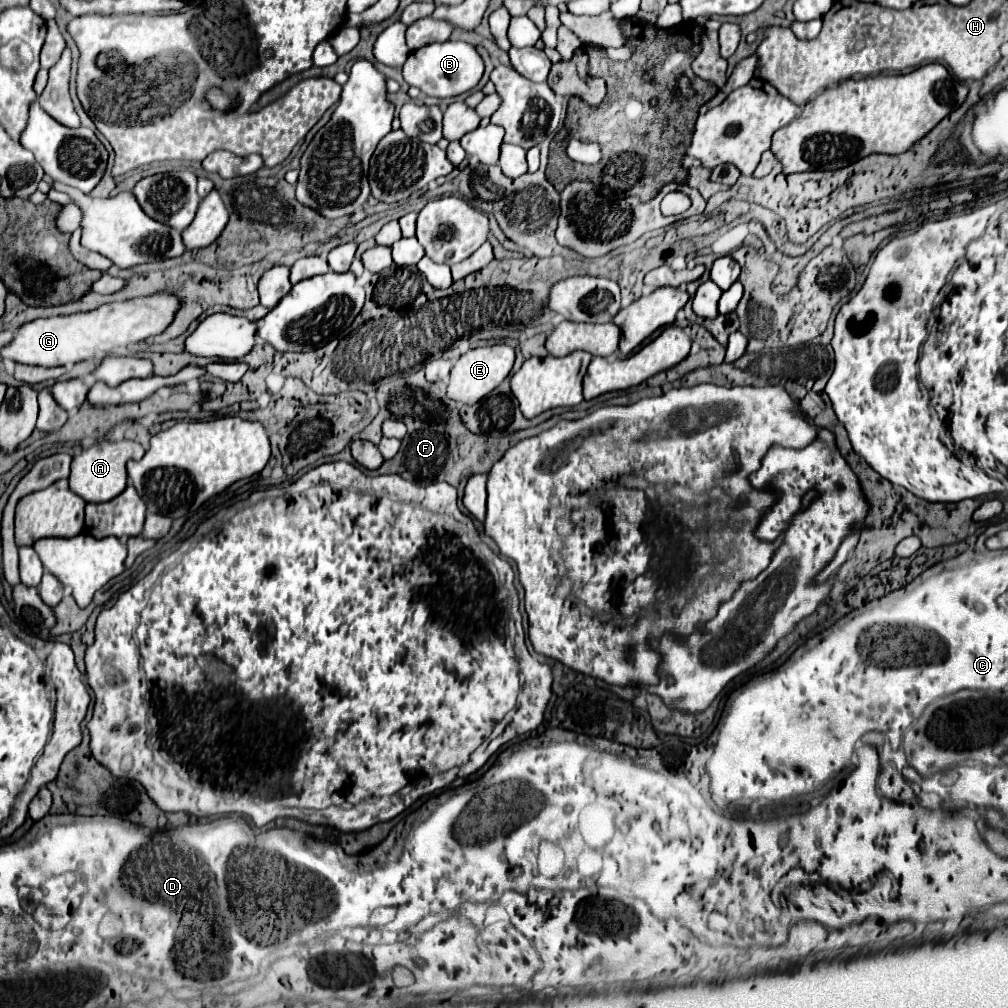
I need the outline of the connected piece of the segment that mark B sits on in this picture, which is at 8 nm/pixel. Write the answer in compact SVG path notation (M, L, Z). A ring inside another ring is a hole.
M446 40L446 42L428 44L428 46L422 46L420 50L410 52L408 60L404 62L402 74L410 86L420 88L426 96L452 98L472 90L480 82L484 74L484 62L472 44L462 40L456 40L456 42Z

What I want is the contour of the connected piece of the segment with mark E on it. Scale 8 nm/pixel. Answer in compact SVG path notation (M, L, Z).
M494 344L494 346L468 350L466 354L458 358L454 368L450 370L450 384L448 384L446 396L462 404L476 404L480 398L492 392L510 374L512 364L514 364L514 348L506 344Z

